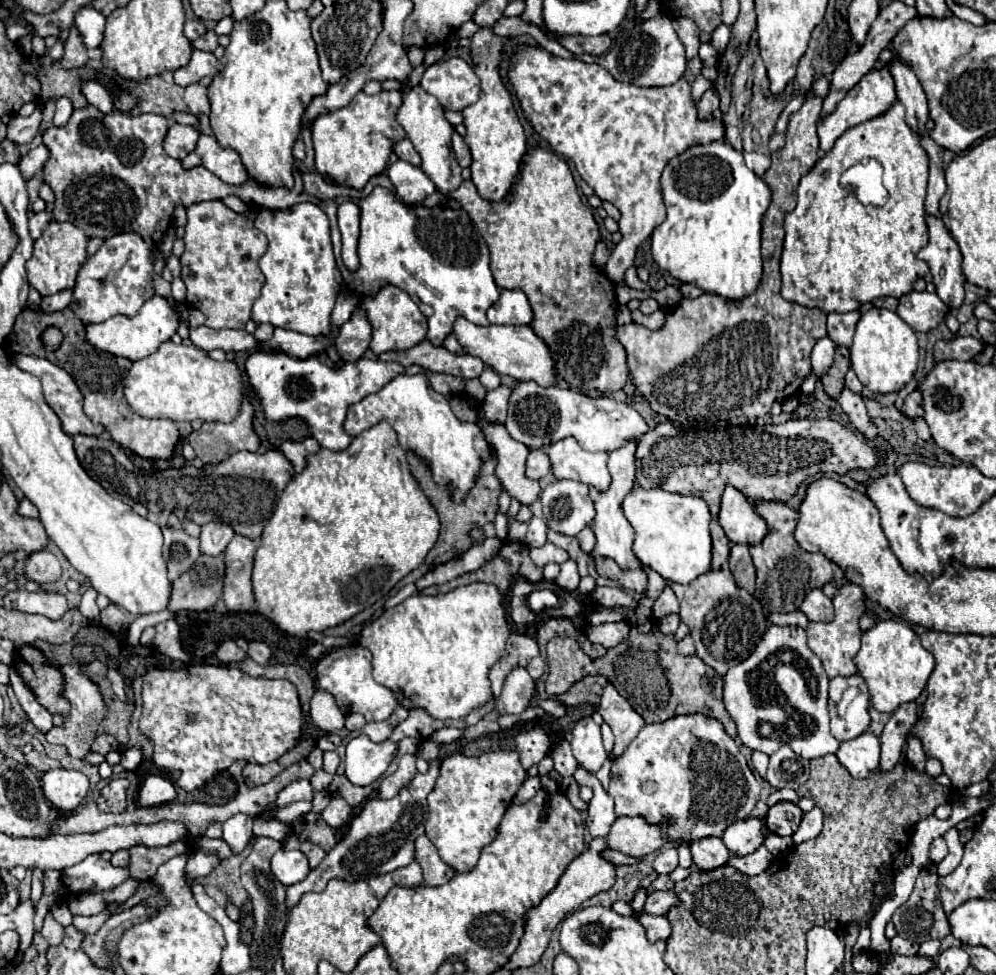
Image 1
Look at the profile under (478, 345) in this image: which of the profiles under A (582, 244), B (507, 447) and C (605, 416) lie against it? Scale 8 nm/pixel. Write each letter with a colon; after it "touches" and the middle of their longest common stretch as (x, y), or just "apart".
A: touches (549, 348)
B: apart
C: touches (538, 383)

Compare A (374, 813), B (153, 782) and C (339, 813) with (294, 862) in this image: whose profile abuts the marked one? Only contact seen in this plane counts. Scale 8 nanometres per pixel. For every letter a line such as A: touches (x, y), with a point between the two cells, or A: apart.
A: touches (299, 881)
B: apart
C: apart

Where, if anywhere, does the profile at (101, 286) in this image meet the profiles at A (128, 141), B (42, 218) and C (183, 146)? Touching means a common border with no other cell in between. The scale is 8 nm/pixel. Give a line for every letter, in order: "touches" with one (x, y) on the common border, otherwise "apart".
A: touches (136, 233)
B: apart
C: apart

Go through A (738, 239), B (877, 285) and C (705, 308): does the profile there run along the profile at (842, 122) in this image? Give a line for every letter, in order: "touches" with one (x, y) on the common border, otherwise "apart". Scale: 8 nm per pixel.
A: apart
B: touches (859, 123)
C: touches (818, 136)

